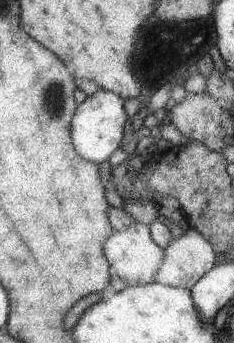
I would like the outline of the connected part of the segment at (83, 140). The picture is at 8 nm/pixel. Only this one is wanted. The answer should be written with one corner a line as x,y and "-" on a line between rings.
100,89
91,96
87,96
77,108
77,117
73,117
73,141
77,151
94,162
102,163
109,160
121,145
127,118
124,99
112,91

